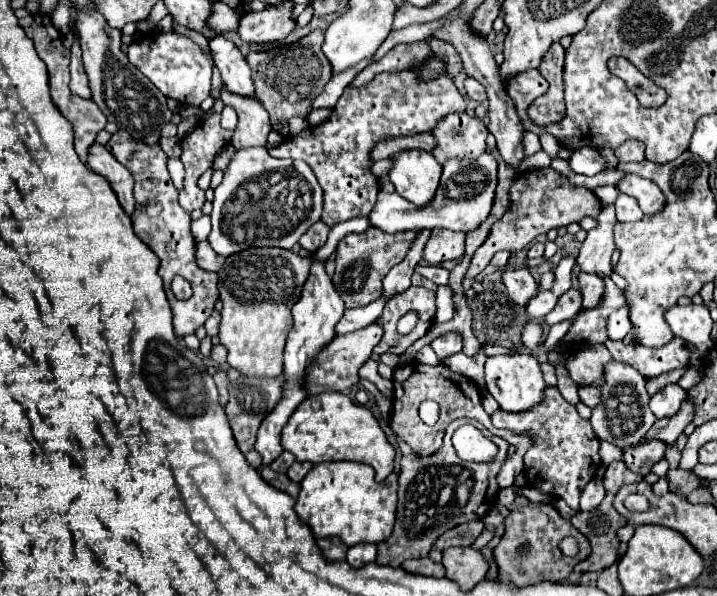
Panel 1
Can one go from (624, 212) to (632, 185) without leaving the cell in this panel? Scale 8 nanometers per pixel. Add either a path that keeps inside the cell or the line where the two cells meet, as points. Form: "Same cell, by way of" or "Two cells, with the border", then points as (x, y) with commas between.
Two cells, with the border (621, 192), (636, 199), (636, 201), (639, 203), (640, 209), (645, 213), (645, 215)

